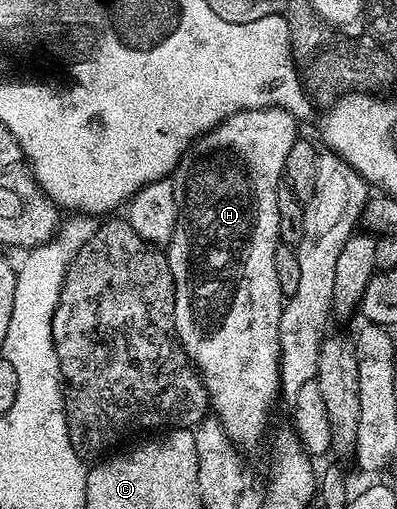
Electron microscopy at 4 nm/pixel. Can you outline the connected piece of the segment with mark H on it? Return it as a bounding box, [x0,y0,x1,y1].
[168,107,299,446]

